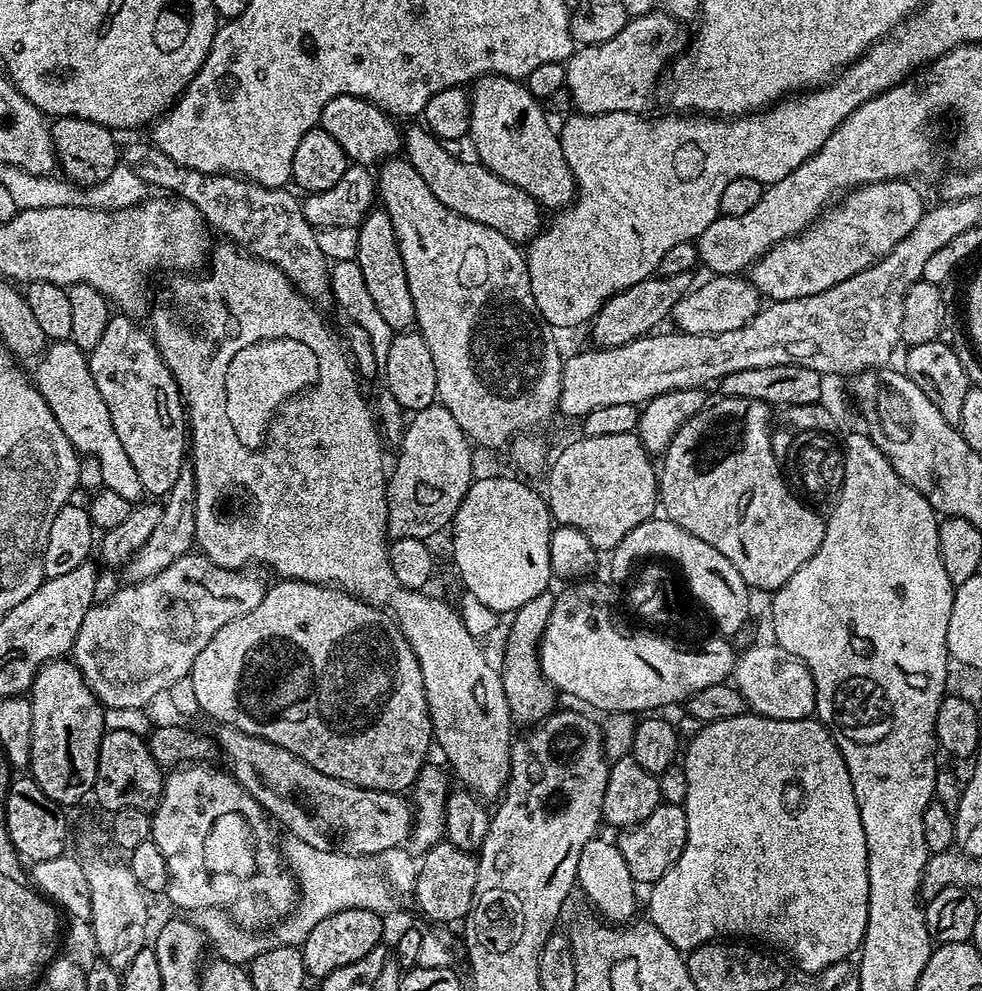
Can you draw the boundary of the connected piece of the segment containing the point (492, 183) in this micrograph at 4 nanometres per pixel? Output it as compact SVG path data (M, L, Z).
M423 126L408 129L405 127L402 139L402 152L410 162L410 166L414 166L414 170L418 170L418 175L425 180L426 186L430 186L434 198L438 198L438 202L442 202L442 206L454 210L454 214L462 214L462 218L470 218L470 222L482 222L482 226L490 226L490 230L498 230L506 238L513 240L517 246L527 245L542 231L542 220L540 224L542 206L534 198L530 198L530 194L526 194L526 190L518 190L518 186L498 178L498 174L494 174L479 162L471 164L468 160L459 160L448 149L451 147L441 143Z

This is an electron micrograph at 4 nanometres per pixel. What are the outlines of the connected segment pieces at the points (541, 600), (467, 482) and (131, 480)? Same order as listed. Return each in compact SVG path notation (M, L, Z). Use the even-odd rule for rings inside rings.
M549 590L530 598L511 617L512 625L508 628L508 645L504 648L504 664L499 665L502 686L506 690L506 702L512 711L513 721L517 725L532 726L552 715L557 707L558 693L540 673L538 649L544 637L544 627L548 625L550 614L554 610L557 593ZM556 704L556 705L555 705Z
M440 403L411 413L398 441L400 457L388 481L388 534L392 540L428 540L451 525L466 490L472 485L472 451L468 435L454 422L454 414Z
M52 342L44 349L42 359L36 366L36 389L42 394L42 398L46 398L54 418L58 418L58 424L62 426L66 438L70 438L77 453L85 457L93 456L100 463L100 472L104 475L103 487L114 490L114 494L119 494L130 502L143 501L146 493L142 481L138 479L138 473L122 447L118 434L114 434L110 410L106 410L106 402L102 402L98 386L94 386L86 353L71 342Z

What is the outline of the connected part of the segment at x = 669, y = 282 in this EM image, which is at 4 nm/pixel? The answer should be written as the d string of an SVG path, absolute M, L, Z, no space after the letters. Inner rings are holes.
M692 272L674 274L673 276L655 275L651 280L638 282L638 286L630 286L618 294L611 296L598 310L598 314L590 321L592 336L601 348L617 348L639 336L647 336L659 329L663 320L671 317L676 303L688 295L694 287Z

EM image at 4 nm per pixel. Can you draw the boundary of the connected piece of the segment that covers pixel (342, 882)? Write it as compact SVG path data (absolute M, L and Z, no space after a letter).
M285 835L282 855L288 871L296 878L298 899L296 907L267 934L241 928L222 908L203 908L191 913L190 921L205 935L211 947L216 947L215 955L219 959L244 966L271 948L303 946L310 930L314 930L322 918L330 918L330 914L338 914L338 910L354 908L387 914L395 906L396 896L407 892L409 895L416 886L418 864L415 859L412 861L413 853L404 846L375 852L373 856L354 856L343 850L318 850L318 846L302 842L302 838Z

